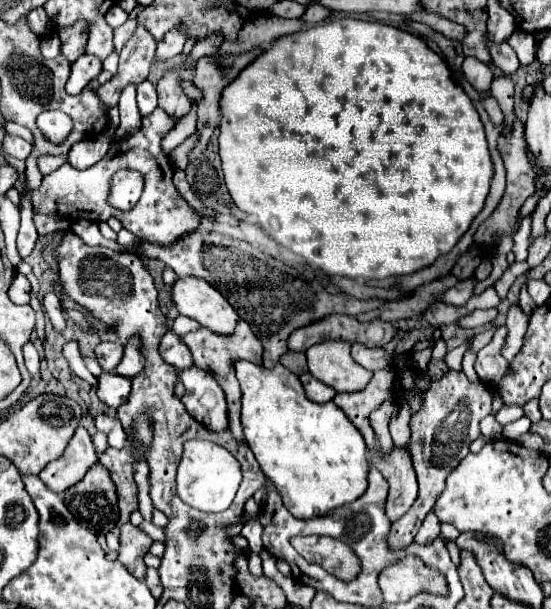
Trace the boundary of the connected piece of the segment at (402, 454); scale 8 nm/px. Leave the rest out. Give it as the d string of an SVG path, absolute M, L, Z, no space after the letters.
M394 449L384 459L378 451L374 451L372 463L374 463L374 467L380 469L380 473L384 475L384 479L390 485L390 493L388 493L388 501L386 501L386 515L394 523L412 507L412 503L416 499L416 491L418 491L410 453L408 453L408 449L406 451Z

